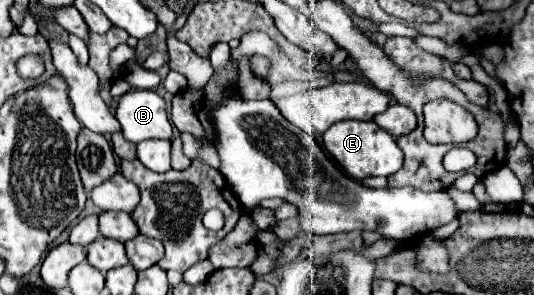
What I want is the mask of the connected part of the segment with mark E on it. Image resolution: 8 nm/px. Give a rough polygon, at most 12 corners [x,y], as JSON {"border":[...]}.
{"border":[[342,120],[324,149],[354,180],[390,176],[404,156],[374,122]]}

